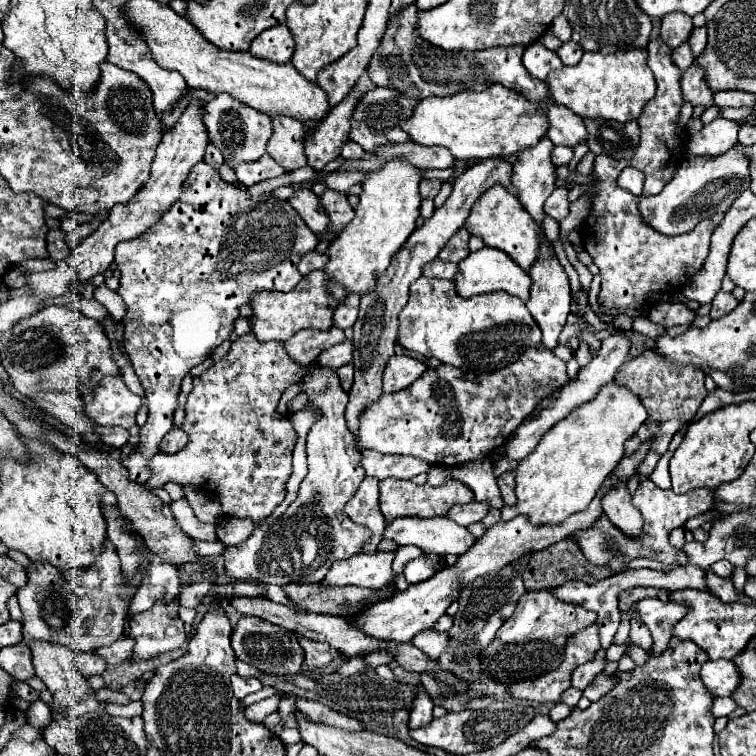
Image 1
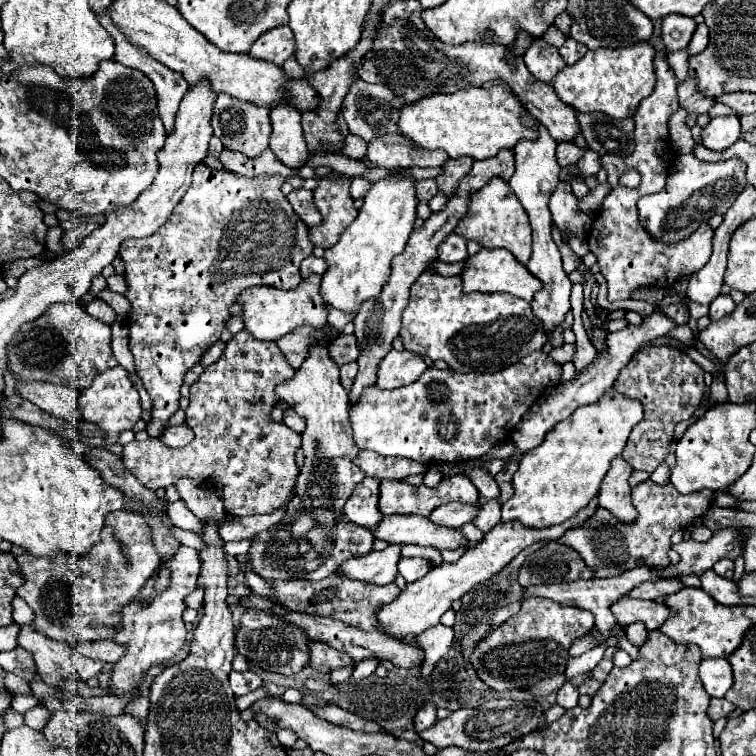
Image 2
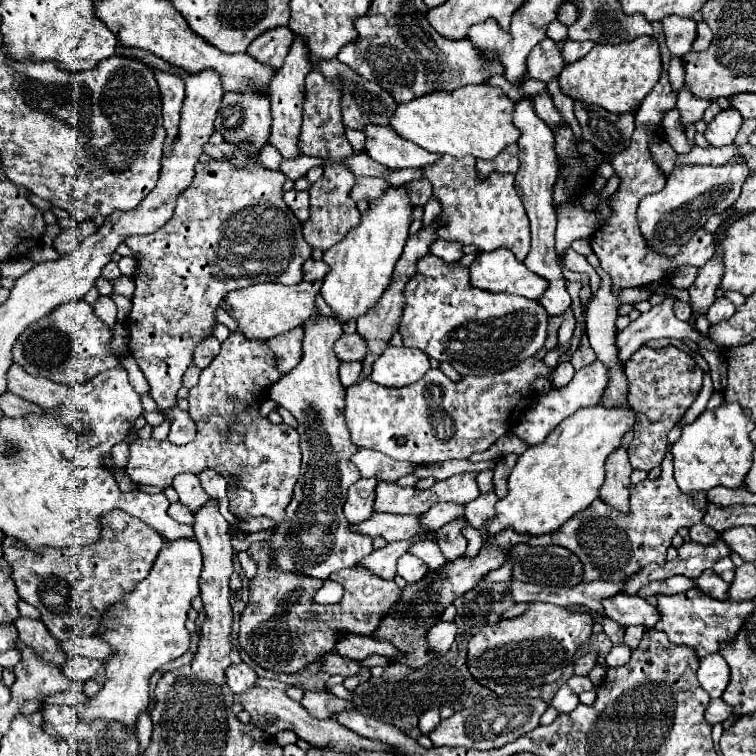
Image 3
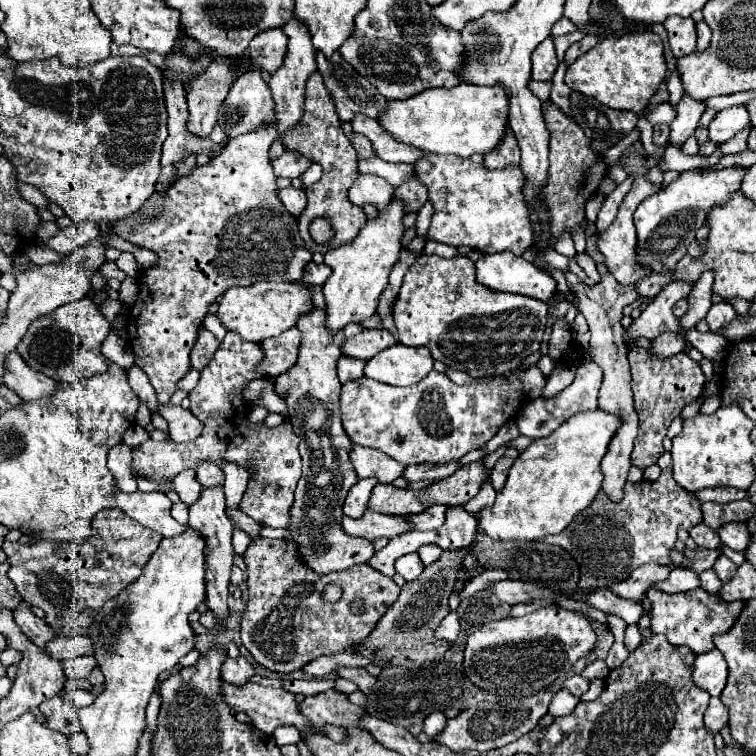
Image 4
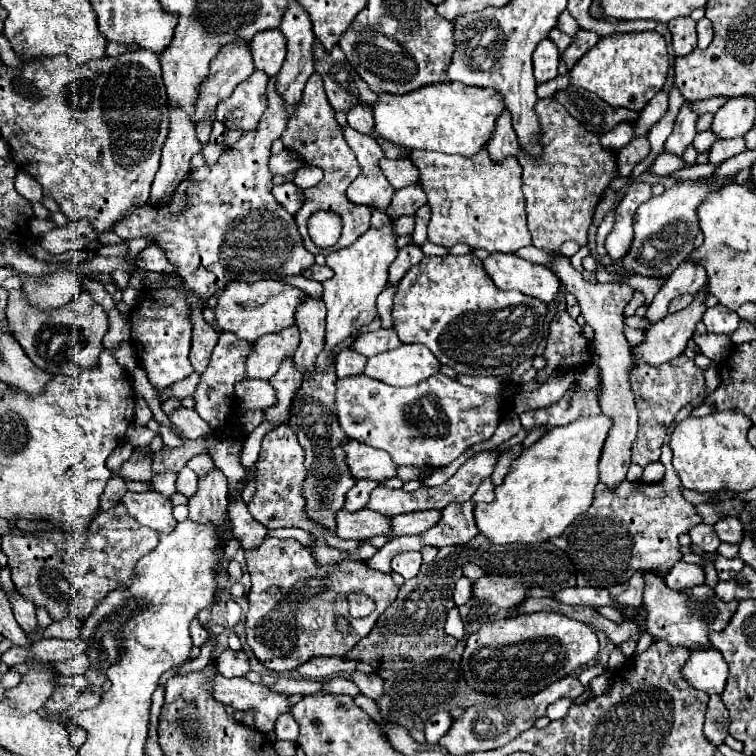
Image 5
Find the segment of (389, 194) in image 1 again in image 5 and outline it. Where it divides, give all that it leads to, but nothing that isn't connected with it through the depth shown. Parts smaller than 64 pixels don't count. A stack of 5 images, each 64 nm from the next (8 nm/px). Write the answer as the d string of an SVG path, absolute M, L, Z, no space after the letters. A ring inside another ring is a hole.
M390 222L382 228L368 228L368 232L364 232L352 246L340 248L330 256L326 256L326 266L334 270L334 276L322 282L324 286L322 300L328 308L328 318L326 318L326 346L324 352L318 356L316 368L324 370L332 348L344 338L348 338L352 330L362 328L376 318L376 298L386 288L388 266L394 262L396 254L398 254L396 234Z

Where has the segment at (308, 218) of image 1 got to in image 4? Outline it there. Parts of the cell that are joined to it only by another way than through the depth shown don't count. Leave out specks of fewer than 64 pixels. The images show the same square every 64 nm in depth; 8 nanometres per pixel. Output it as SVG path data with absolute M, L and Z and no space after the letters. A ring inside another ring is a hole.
M284 188L284 190L278 190L278 198L282 200L282 204L284 204L284 208L288 208L288 212L292 214L292 216L300 216L302 212L304 212L304 208L306 208L306 192L304 190L298 190L298 188Z

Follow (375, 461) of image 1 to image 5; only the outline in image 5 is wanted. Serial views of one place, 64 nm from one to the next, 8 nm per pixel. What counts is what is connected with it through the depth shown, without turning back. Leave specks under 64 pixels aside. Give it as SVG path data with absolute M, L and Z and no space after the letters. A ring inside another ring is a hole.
M348 440L342 448L346 452L346 462L350 466L350 472L358 480L370 478L376 482L384 482L388 478L394 478L398 472L398 466L392 464L392 458L384 450L358 444L356 440Z

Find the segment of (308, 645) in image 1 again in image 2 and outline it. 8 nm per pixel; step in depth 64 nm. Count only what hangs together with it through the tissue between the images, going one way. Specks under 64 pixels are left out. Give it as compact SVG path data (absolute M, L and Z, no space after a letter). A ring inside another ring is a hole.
M308 642L310 650L310 668L316 672L332 672L342 666L354 666L352 658L348 658L344 652L338 652L330 648L324 642Z

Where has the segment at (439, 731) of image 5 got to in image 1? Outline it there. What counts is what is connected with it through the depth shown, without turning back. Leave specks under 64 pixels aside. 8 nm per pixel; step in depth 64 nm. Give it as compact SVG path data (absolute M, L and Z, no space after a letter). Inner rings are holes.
M418 688L416 696L414 696L414 702L410 706L408 726L410 728L424 728L432 720L432 708L434 708L434 702L426 694L426 690Z

